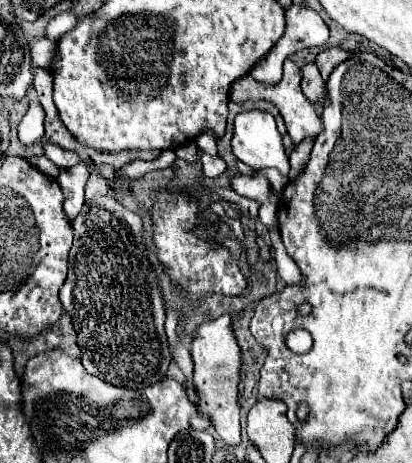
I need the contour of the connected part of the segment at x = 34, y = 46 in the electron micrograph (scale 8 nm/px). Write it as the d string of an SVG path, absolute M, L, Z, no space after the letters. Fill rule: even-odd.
M28 37L28 43L30 43L30 55L32 55L34 67L50 69L50 63L52 63L52 59L56 55L56 43L46 41L44 37L40 37L40 39Z

